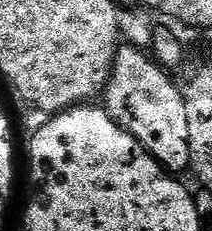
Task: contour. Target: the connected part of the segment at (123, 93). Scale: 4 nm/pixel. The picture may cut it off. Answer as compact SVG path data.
M121 45L116 49L112 75L108 78L107 88L102 95L102 106L117 125L130 132L137 143L141 143L164 166L165 171L181 173L180 171L187 172L191 168L189 122L186 121L183 90L179 86L176 88L175 81L168 75L171 74L147 50Z

